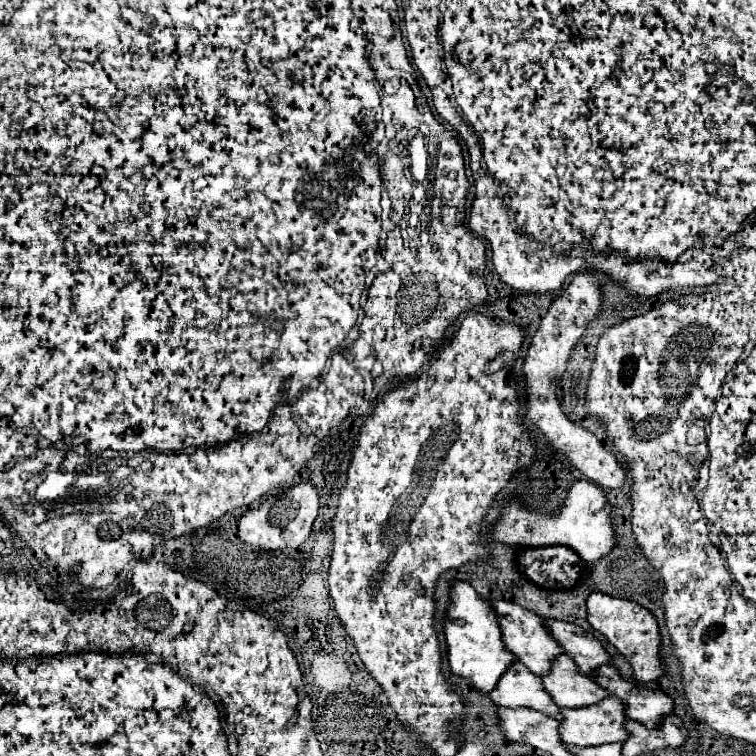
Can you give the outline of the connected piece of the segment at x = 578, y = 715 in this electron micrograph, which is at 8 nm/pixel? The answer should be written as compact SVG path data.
M605 697L599 703L591 707L577 707L577 709L559 709L563 719L559 723L559 737L563 743L573 745L603 745L603 743L615 743L625 741L625 713L623 703L617 697Z

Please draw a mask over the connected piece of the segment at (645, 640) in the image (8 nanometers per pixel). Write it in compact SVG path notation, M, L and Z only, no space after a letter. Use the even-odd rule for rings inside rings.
M595 591L587 597L587 621L617 649L617 653L627 657L633 669L633 679L637 683L649 683L663 675L663 667L659 661L659 627L655 617L645 607L627 599L615 599Z

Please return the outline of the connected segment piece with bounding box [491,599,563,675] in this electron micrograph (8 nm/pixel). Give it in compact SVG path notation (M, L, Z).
M491 599L491 607L497 613L497 621L499 621L499 629L501 629L501 637L503 637L505 647L509 651L513 651L513 655L517 655L517 661L521 661L531 673L545 675L549 671L555 655L563 653L563 649L547 633L547 629L543 627L543 619L539 615L535 615L533 611L527 611L519 605L503 601L503 599Z

